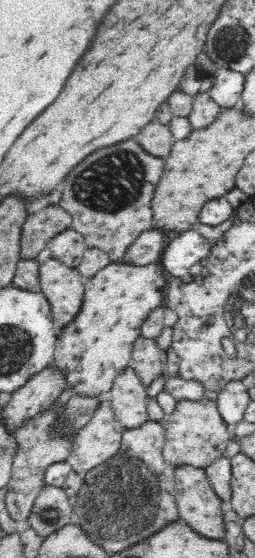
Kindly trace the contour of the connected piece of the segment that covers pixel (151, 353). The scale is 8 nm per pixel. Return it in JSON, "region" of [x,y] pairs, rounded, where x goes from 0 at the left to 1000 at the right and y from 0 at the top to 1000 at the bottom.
{"region":[[[557,600],[525,613],[518,659],[573,695],[647,668],[643,634],[620,625],[612,608],[565,606]]]}

